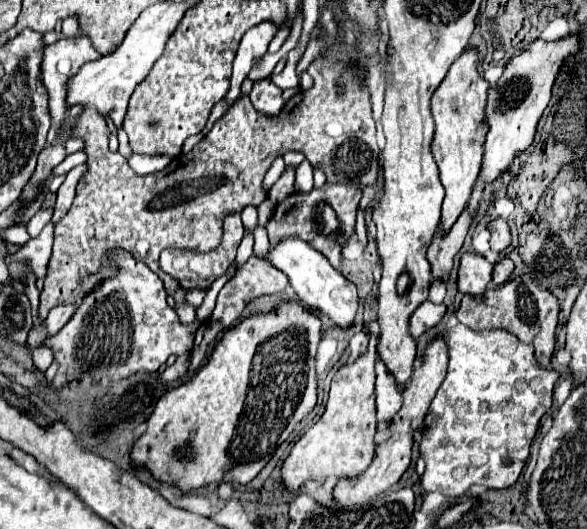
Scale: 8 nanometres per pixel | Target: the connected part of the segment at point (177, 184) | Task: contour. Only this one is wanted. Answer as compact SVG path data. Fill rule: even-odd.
M318 58L318 94L302 92L294 96L274 118L266 118L254 108L248 96L242 96L192 148L192 154L174 158L168 168L148 176L134 174L120 154L108 150L108 128L92 128L92 124L106 124L104 118L94 108L84 110L72 136L86 142L88 172L78 182L72 208L56 224L54 250L40 294L40 326L30 330L28 346L36 348L48 336L44 320L54 306L62 302L82 302L82 298L92 294L106 278L118 274L116 264L108 260L108 252L114 248L130 252L136 260L152 268L164 282L168 296L182 304L186 292L174 278L162 274L158 266L160 252L170 246L200 252L218 246L222 238L222 218L230 212L242 212L248 204L260 206L266 200L268 191L263 189L262 182L268 166L288 150L304 152L316 168L326 172L328 182L354 182L360 186L364 172L364 184L376 186L380 150L376 144L370 92L366 86L360 86L360 80L362 72L350 70L346 62ZM338 86L342 86L344 92L338 92Z

